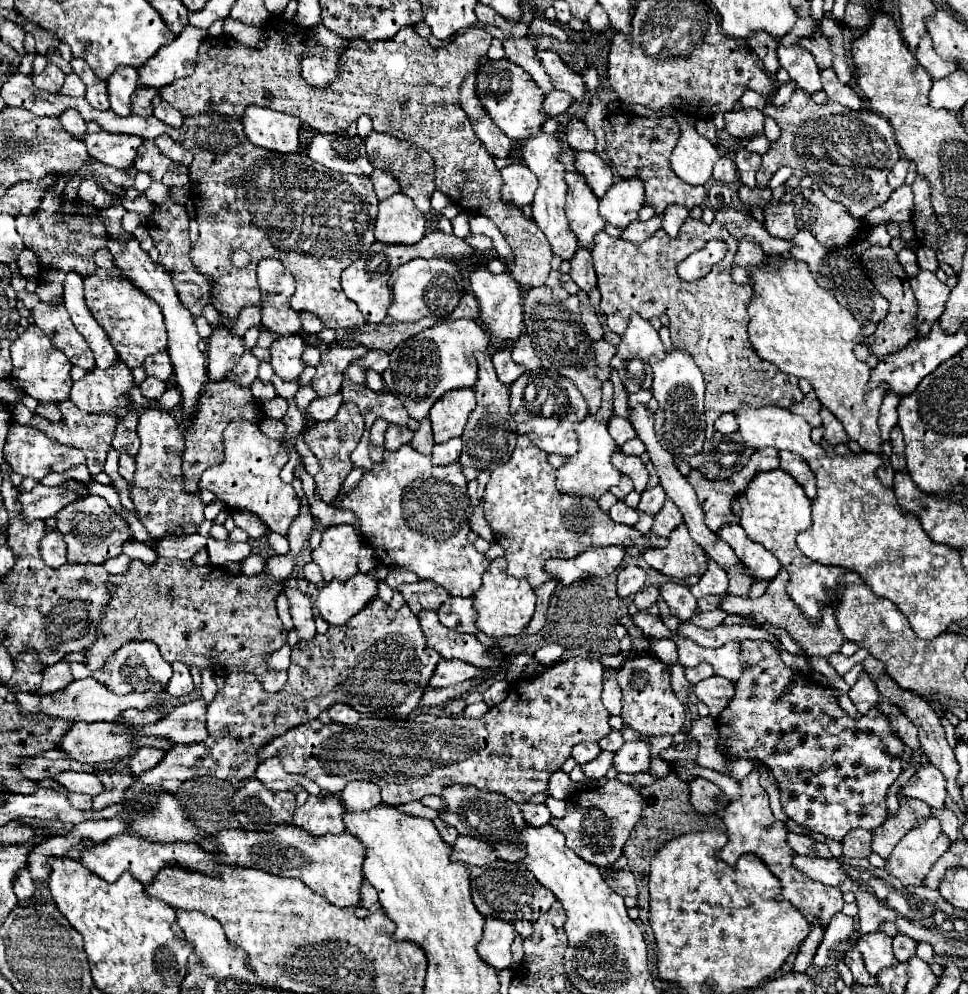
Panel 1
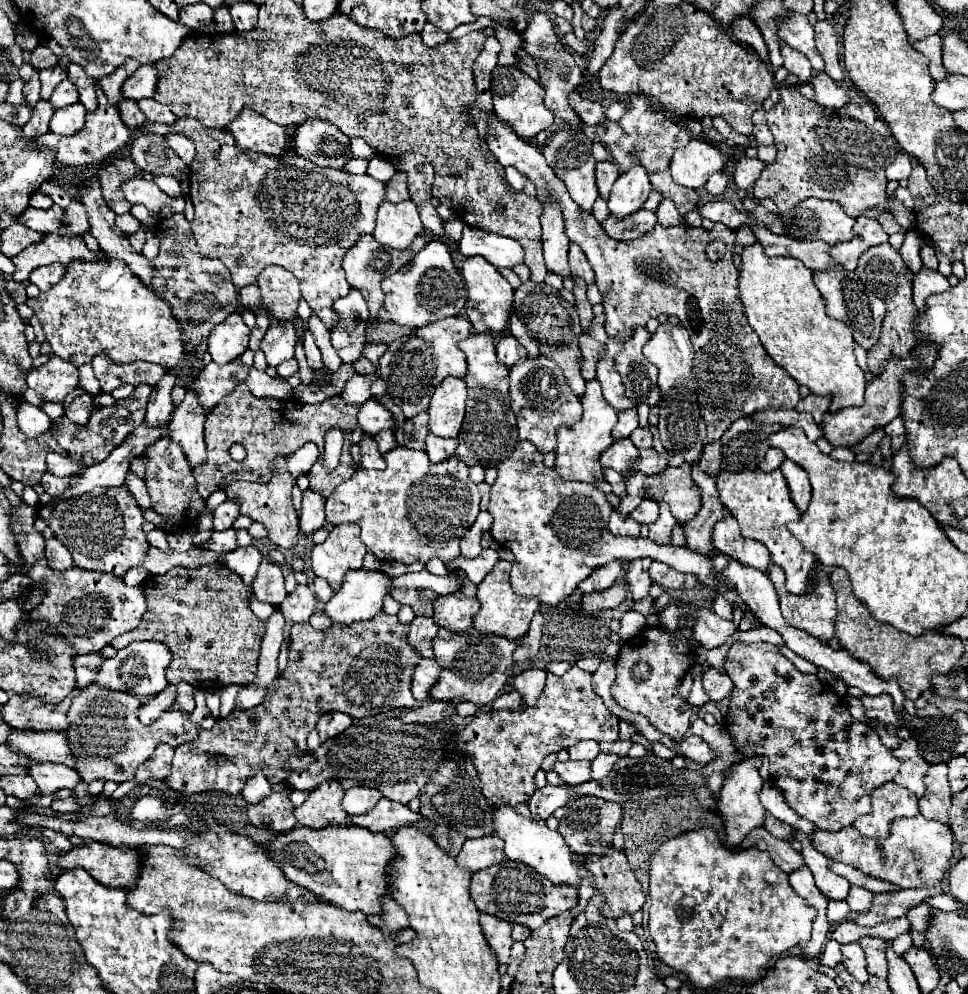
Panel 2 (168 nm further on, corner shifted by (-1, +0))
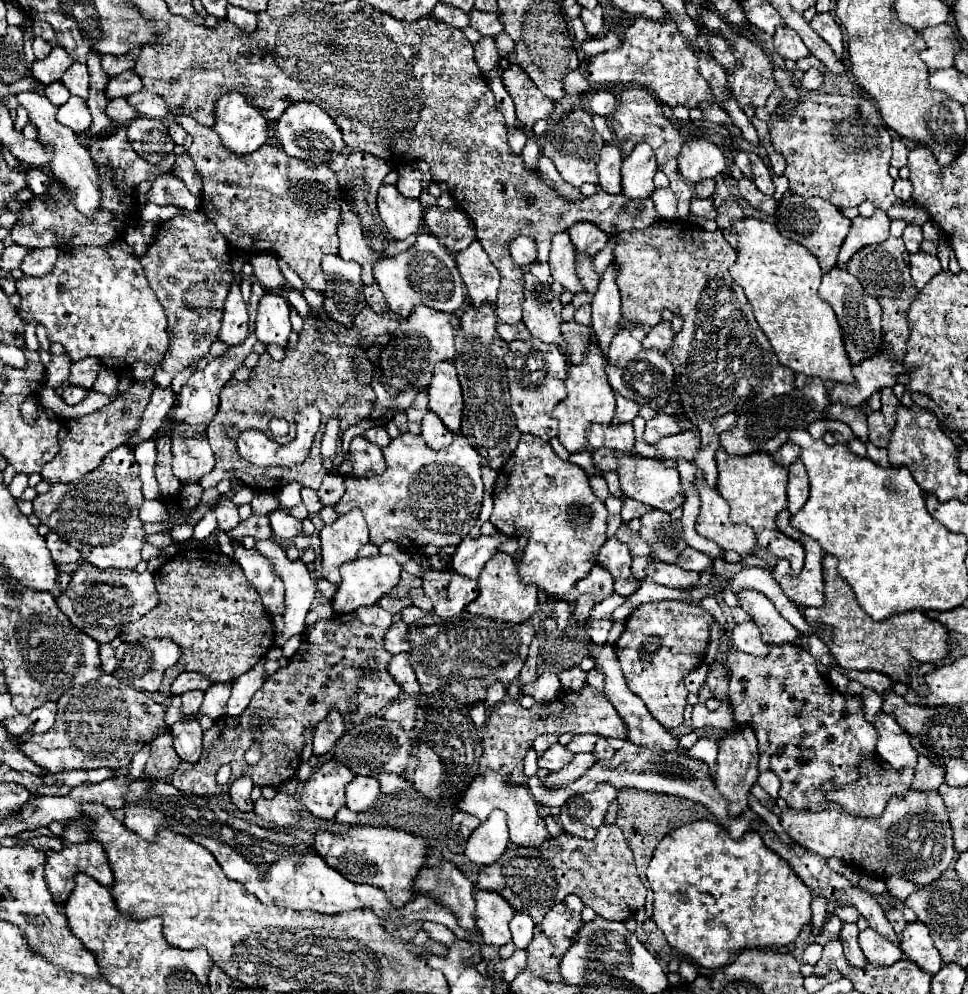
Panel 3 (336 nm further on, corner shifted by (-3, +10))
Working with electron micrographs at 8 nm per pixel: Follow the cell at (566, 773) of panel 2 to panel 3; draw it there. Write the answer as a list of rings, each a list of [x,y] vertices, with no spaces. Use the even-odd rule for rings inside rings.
[[[554,744],[538,758],[538,766],[546,768],[550,772],[556,772],[556,770],[564,768],[564,764],[568,764],[568,760],[572,760],[572,756],[574,754],[568,752],[568,748],[564,748],[560,744]]]

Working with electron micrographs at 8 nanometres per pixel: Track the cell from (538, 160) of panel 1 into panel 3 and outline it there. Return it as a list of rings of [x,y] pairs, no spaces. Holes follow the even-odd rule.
[[[566,232],[554,236],[548,264],[550,264],[554,280],[560,282],[564,290],[568,290],[570,294],[586,292],[576,276],[576,270],[574,270],[576,268],[576,250],[574,250],[574,244]]]

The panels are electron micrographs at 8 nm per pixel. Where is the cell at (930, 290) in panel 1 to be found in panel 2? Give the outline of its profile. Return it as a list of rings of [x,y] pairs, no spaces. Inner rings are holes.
[[[922,268],[916,276],[914,276],[914,304],[918,308],[918,312],[924,312],[926,308],[926,300],[932,294],[942,294],[950,290],[948,278],[944,278],[940,272],[930,270],[930,268]]]

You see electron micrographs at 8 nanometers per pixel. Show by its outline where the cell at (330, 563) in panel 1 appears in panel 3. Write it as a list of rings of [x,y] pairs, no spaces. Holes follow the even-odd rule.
[[[360,510],[340,516],[334,524],[320,530],[322,540],[322,576],[340,584],[338,568],[344,562],[356,560],[358,550],[368,544],[368,526]]]

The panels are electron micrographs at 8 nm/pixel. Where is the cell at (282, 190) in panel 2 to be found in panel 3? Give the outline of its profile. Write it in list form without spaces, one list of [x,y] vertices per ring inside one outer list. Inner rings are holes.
[[[184,116],[174,118],[184,130],[190,132],[194,138],[192,146],[188,148],[188,156],[194,160],[196,170],[202,174],[204,190],[202,190],[202,204],[200,210],[208,214],[208,218],[216,224],[216,228],[224,234],[228,240],[230,250],[236,254],[252,256],[256,252],[272,252],[280,256],[310,288],[324,292],[326,278],[320,268],[322,256],[328,252],[336,254],[336,226],[340,220],[340,186],[336,174],[328,168],[328,164],[312,164],[306,160],[296,160],[288,156],[282,148],[276,146],[260,146],[252,154],[236,156],[228,152],[222,144],[216,132],[204,124],[196,124],[194,120],[188,120]]]

